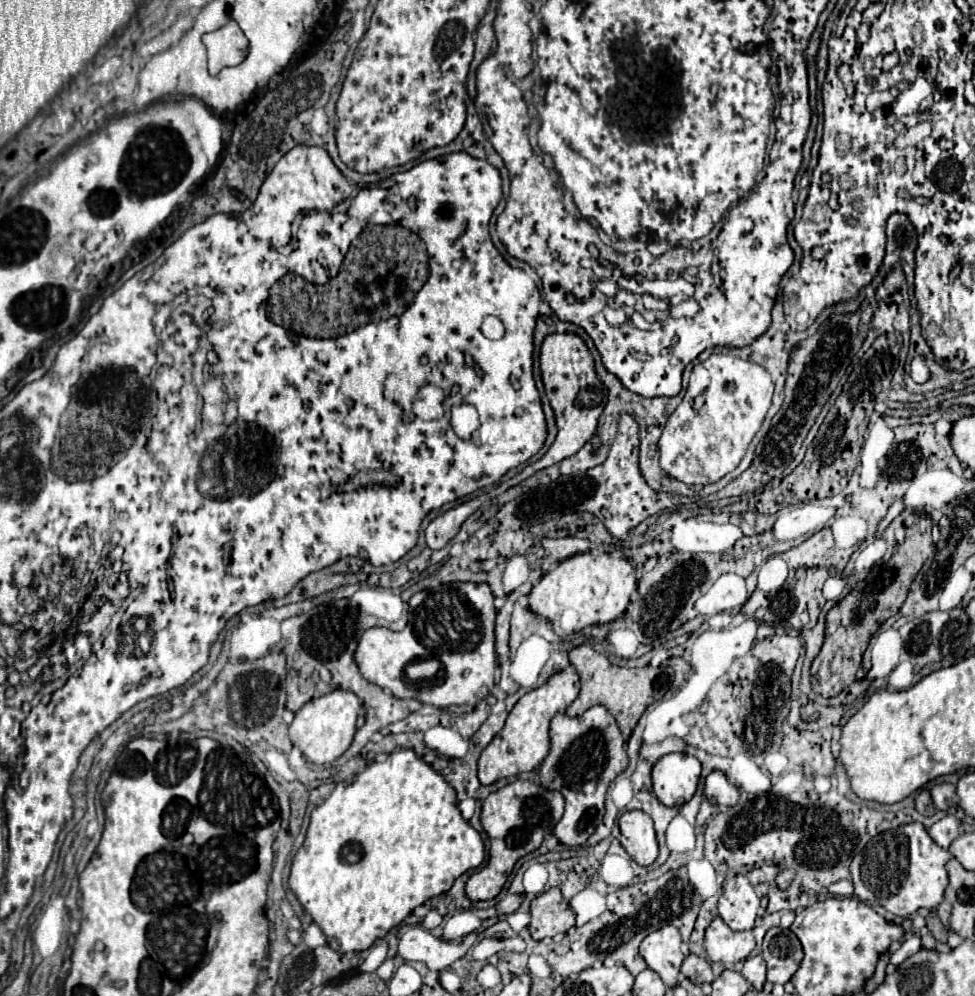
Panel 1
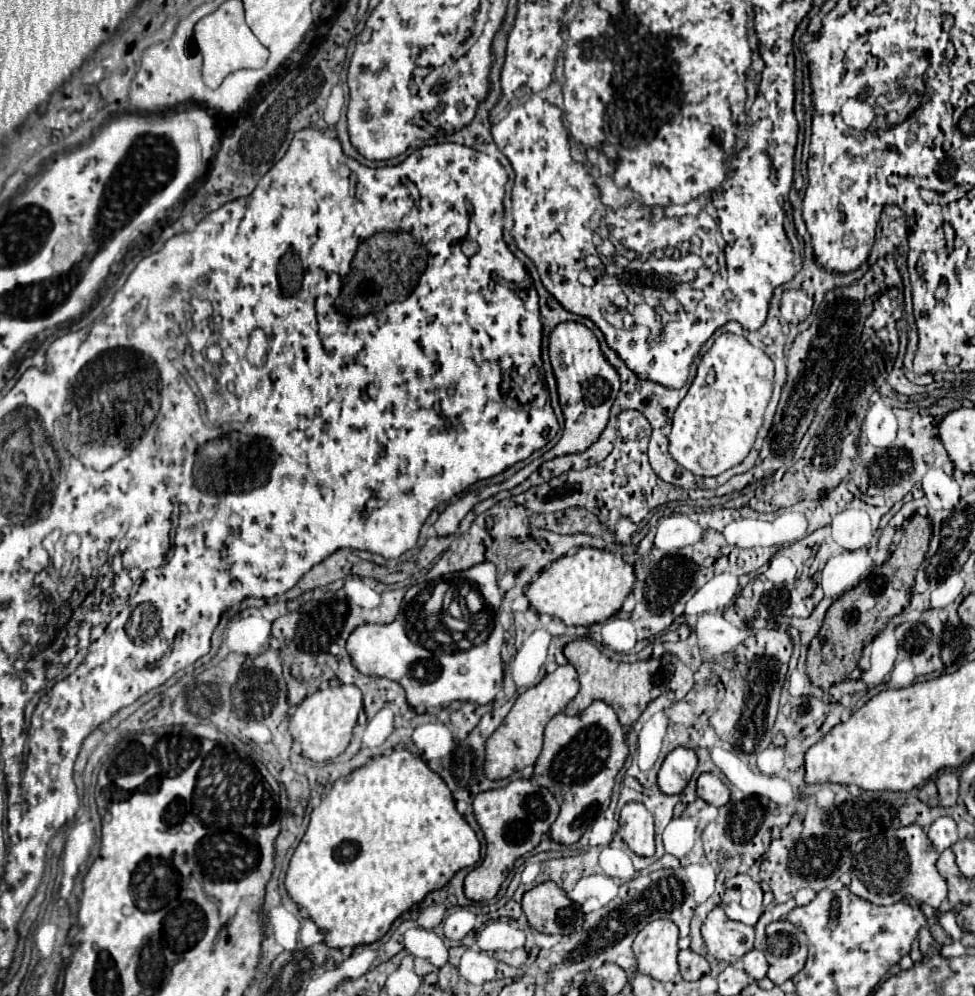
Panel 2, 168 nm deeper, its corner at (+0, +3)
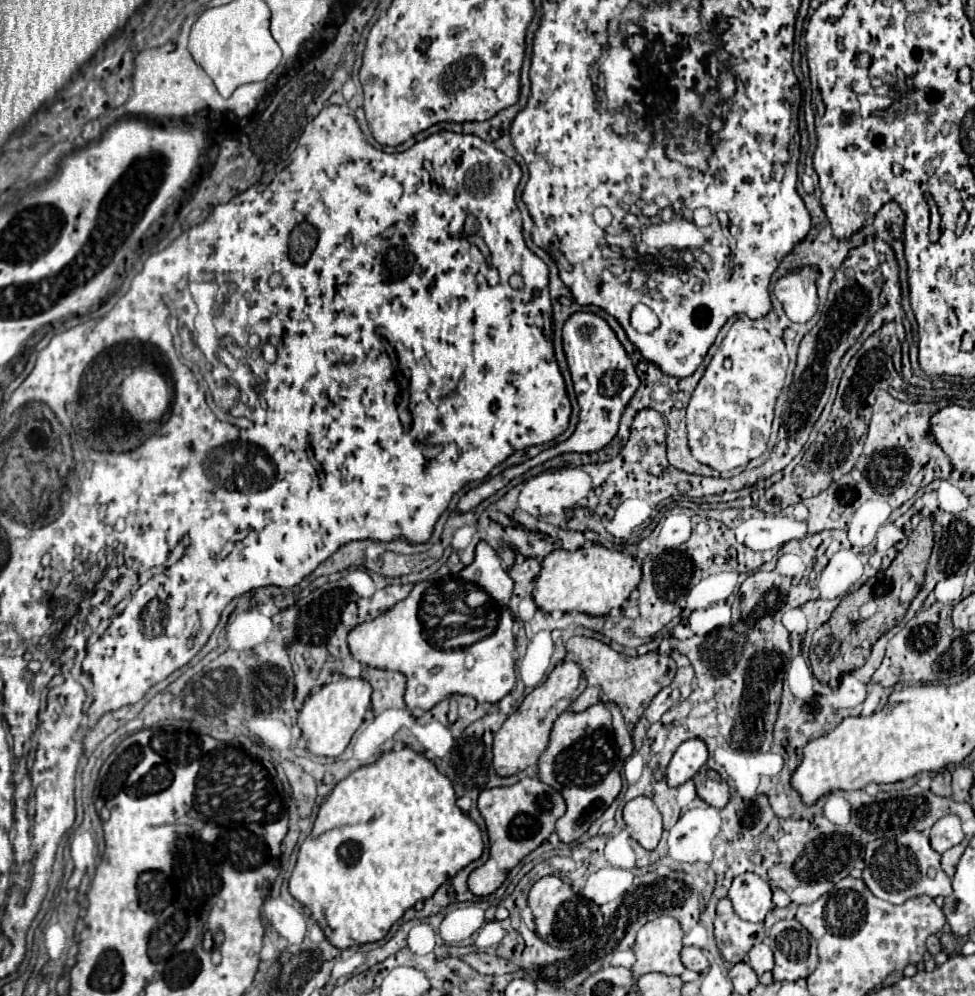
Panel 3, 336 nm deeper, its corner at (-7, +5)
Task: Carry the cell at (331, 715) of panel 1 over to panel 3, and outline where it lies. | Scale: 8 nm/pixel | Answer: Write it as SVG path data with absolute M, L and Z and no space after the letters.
M342 679L324 685L318 693L312 693L298 713L298 727L308 741L308 749L320 757L338 757L348 747L354 731L362 725L364 713L370 707L372 687L364 679Z

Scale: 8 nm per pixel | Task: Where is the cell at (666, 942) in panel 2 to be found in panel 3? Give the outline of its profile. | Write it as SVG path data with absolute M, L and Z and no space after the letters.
M668 915L648 921L636 937L636 965L632 967L632 973L636 977L646 973L682 975L686 969L680 961L682 937L684 933L680 923Z

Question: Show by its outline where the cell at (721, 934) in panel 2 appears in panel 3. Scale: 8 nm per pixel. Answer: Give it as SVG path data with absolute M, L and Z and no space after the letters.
M720 899L714 919L714 937L722 957L728 963L740 963L748 961L748 951L756 943L762 943L766 935L762 923L740 919L732 909L730 899Z

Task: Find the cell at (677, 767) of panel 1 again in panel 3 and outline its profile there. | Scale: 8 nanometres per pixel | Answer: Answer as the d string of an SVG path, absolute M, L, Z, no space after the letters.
M700 739L684 741L676 749L676 753L674 753L674 757L666 769L668 785L680 787L682 783L694 779L694 775L700 771L700 767L706 763L706 759L708 759L708 751Z

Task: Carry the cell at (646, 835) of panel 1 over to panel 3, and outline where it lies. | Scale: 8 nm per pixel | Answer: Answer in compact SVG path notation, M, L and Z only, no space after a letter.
M636 797L624 807L626 831L636 839L644 849L656 849L662 835L662 815L654 801L648 797Z

